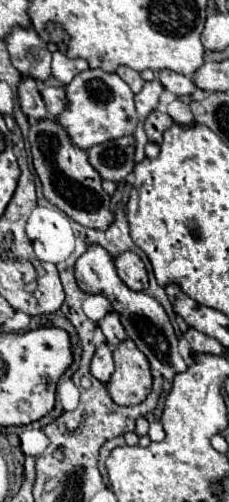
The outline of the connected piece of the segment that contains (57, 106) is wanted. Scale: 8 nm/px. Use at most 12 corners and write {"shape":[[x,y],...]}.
{"shape":[[43,88],[45,98],[51,116],[59,116],[67,108],[65,88]]}

